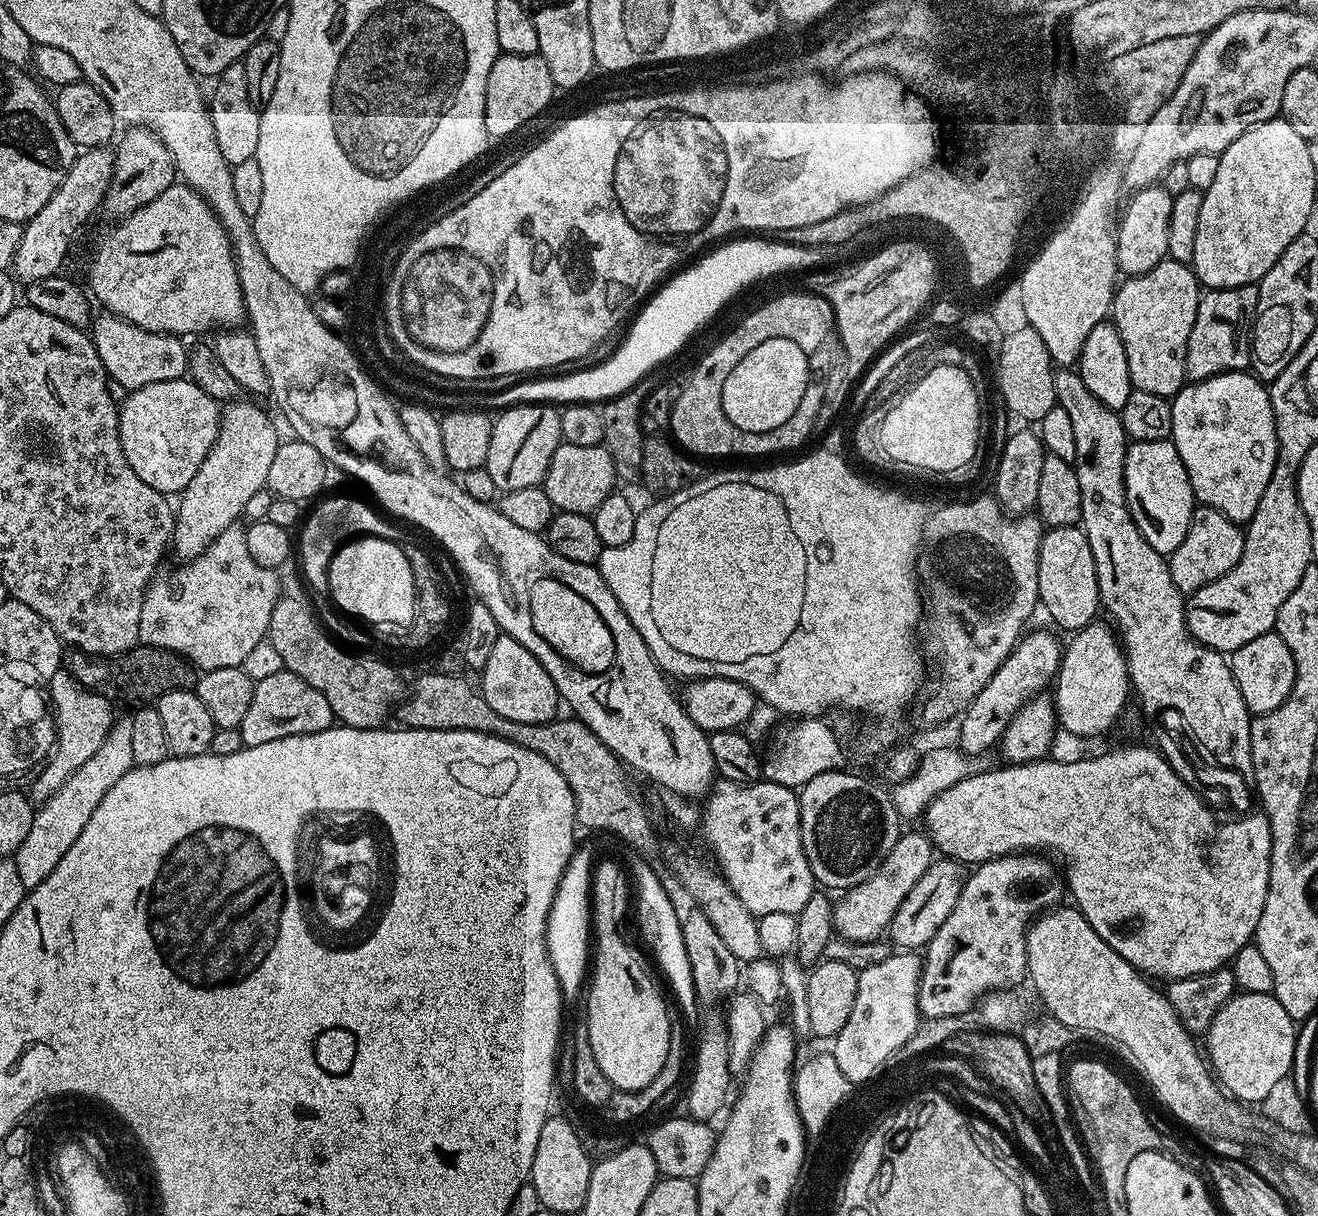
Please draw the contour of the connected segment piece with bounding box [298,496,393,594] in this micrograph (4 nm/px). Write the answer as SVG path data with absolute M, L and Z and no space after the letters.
M332 496L329 500L323 500L321 499L315 505L317 508L309 516L307 513L303 517L302 523L298 528L300 568L304 571L305 582L316 591L314 592L316 594L328 592L330 562L336 557L336 552L343 544L347 544L349 540L354 540L362 536L383 536L388 538L393 535L391 524L393 521L381 515L371 503L368 505L366 501L359 500L356 496Z

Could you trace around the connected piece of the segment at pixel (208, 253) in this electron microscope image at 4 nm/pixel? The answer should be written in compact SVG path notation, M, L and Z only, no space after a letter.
M183 182L171 184L166 190L162 190L162 194L158 194L158 198L154 198L154 202L134 210L134 214L123 217L117 224L120 225L117 228L110 229L101 238L100 245L97 246L96 253L93 254L92 261L88 264L88 284L86 283L86 288L94 297L95 303L99 307L100 304L104 307L101 309L107 310L113 316L121 316L123 320L138 326L142 330L165 332L168 336L181 338L189 338L188 336L194 335L195 332L208 332L211 328L232 330L245 323L244 295L236 269L236 255L232 252L232 243L228 237L228 231L222 226L222 222L216 217L212 207L204 201L204 197L199 192L195 192L188 184Z

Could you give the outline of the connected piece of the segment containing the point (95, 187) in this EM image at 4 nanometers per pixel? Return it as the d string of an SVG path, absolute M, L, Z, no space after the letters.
M107 147L81 151L58 190L54 190L50 202L46 202L46 206L42 206L42 210L38 210L38 214L34 214L34 218L30 218L23 225L11 267L17 281L27 285L30 282L38 282L38 278L57 275L63 269L60 267L72 248L72 239L96 211L101 211L114 170L112 157L113 153Z

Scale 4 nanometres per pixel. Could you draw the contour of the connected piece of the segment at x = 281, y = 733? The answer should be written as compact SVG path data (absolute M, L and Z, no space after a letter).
M285 670L255 681L254 698L250 698L250 707L239 730L244 746L249 748L291 736L319 736L322 730L333 727L333 724L334 717L326 697L319 690L314 690L310 682L302 682L298 674Z

